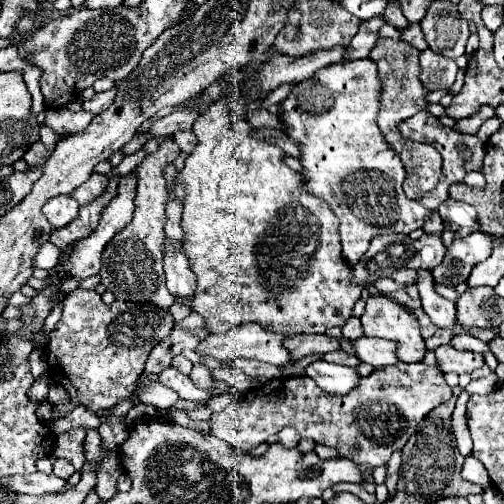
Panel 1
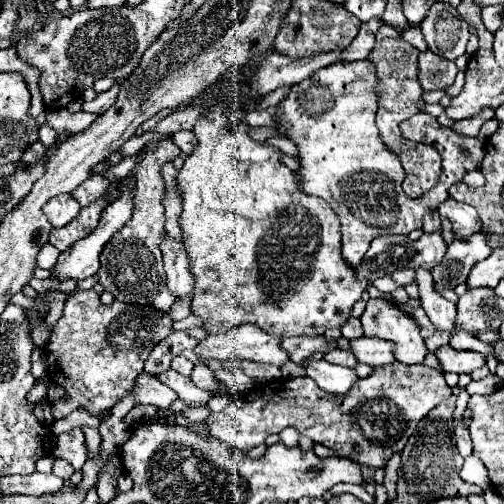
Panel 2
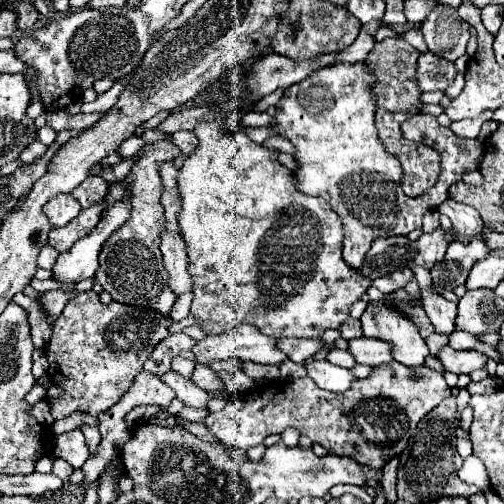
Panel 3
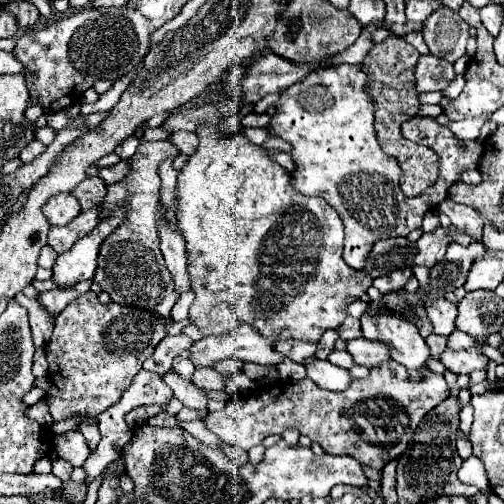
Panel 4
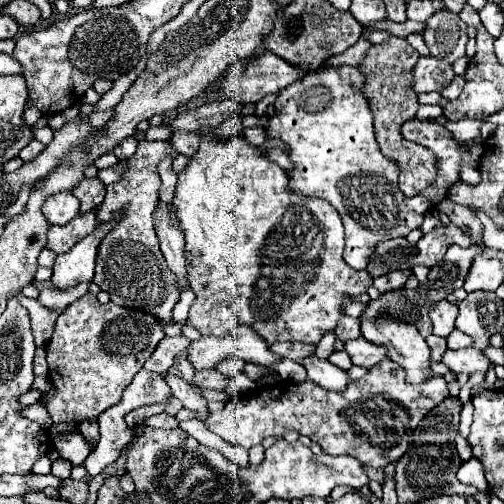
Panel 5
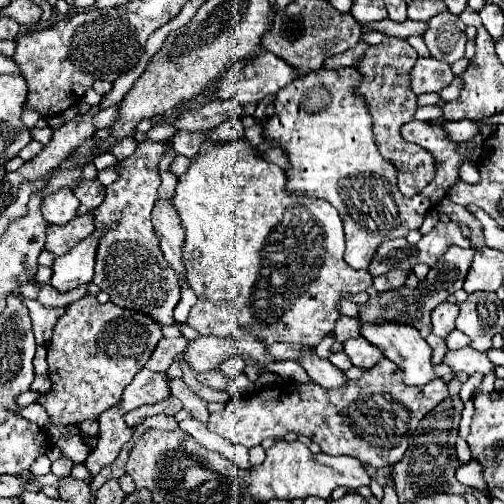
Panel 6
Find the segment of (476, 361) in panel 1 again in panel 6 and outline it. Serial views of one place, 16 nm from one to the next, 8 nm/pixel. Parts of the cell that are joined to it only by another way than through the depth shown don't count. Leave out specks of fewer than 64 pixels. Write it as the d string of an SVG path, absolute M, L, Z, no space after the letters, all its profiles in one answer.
M460 348L446 354L444 364L448 364L454 372L466 372L470 374L492 374L496 370L496 364L482 352L476 352L472 348Z

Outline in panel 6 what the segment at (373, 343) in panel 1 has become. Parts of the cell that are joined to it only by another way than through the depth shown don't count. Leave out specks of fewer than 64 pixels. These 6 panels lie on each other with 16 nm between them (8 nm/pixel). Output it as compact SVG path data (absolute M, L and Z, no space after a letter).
M362 336L346 340L342 346L344 346L344 354L352 362L352 366L358 366L364 370L372 368L376 364L376 360L384 358L384 356L380 356L380 350L372 348L372 344L368 344L368 340L364 340Z

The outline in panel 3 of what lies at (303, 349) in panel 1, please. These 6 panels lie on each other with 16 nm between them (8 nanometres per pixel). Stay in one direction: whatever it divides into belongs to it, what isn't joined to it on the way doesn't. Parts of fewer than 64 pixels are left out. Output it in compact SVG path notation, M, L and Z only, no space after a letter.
M286 338L280 340L280 350L292 360L302 364L306 358L314 356L322 348L322 340L298 340L298 338Z

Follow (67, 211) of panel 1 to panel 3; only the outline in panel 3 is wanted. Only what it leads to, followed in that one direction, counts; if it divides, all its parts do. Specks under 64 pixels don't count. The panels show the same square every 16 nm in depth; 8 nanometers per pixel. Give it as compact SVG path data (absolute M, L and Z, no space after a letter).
M72 194L54 196L52 200L48 200L48 204L44 204L44 214L48 216L48 222L52 226L66 226L70 220L78 216L80 210L82 208Z

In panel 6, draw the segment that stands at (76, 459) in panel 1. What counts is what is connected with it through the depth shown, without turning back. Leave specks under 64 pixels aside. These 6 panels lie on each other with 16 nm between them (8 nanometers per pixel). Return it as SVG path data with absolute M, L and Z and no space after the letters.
M69 436L60 439L56 445L62 450L63 456L73 460L74 464L85 463L91 450L78 436Z

